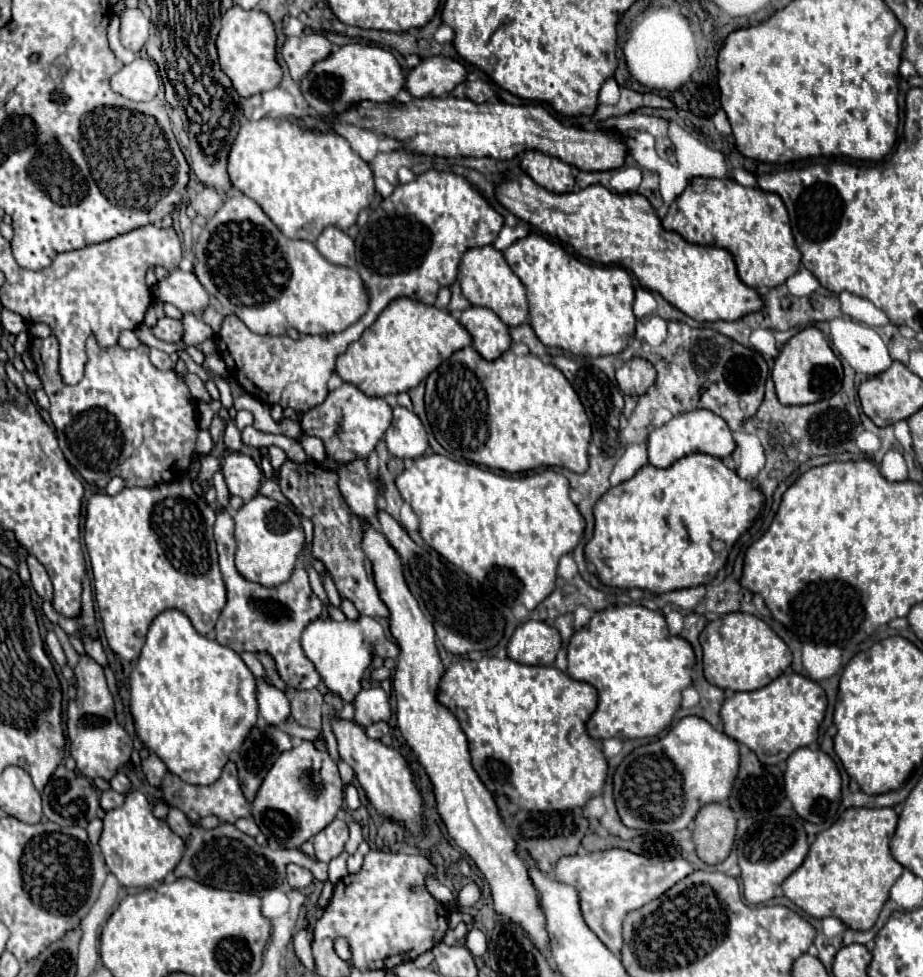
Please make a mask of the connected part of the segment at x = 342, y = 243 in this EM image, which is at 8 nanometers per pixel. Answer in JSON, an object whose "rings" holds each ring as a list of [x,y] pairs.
{"rings":[[[336,226],[324,228],[324,232],[316,240],[316,248],[332,264],[340,264],[340,266],[356,264],[354,240]]]}

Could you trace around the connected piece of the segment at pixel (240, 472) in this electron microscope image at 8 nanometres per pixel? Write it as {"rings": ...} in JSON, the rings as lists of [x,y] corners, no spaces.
{"rings":[[[230,452],[222,462],[222,474],[226,478],[230,494],[240,496],[244,502],[252,500],[258,494],[262,474],[252,456]]]}

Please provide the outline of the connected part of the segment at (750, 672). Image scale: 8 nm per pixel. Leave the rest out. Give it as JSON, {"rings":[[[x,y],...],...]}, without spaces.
{"rings":[[[744,612],[708,622],[700,634],[700,644],[704,650],[704,676],[722,690],[758,690],[784,674],[792,662],[786,642],[764,620]]]}

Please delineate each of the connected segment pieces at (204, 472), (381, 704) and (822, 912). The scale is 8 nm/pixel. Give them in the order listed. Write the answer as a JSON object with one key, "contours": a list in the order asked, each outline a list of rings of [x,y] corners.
{"contours":[[[[208,454],[208,456],[202,456],[202,458],[200,458],[200,464],[202,464],[200,476],[198,476],[198,480],[194,480],[194,488],[196,488],[198,494],[202,494],[202,490],[200,490],[200,482],[206,480],[206,478],[212,478],[212,474],[214,474],[216,470],[220,470],[220,458]]],[[[382,688],[362,690],[354,698],[354,704],[356,704],[354,722],[360,724],[360,726],[368,726],[368,724],[374,724],[374,722],[380,722],[380,720],[388,722],[390,716],[392,716],[388,696]]],[[[848,808],[810,846],[802,866],[784,884],[784,896],[814,918],[836,916],[852,930],[870,930],[890,888],[904,872],[904,866],[890,854],[890,838],[896,830],[898,814],[894,808]]]]}

